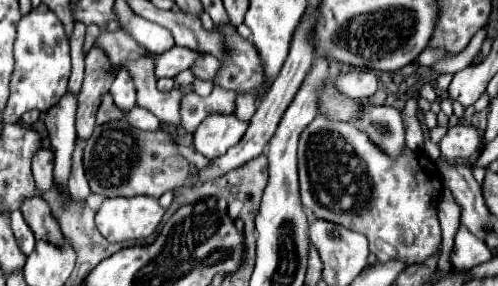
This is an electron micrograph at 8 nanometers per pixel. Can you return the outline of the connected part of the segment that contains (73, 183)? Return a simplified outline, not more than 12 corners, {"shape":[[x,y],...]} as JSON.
{"shape":[[82,145],[72,153],[68,191],[74,201],[86,201],[90,195],[84,167]]}

